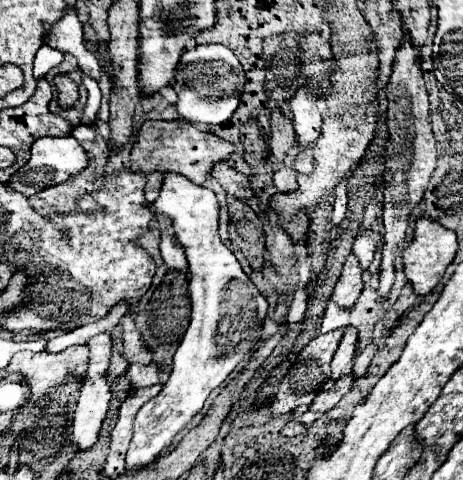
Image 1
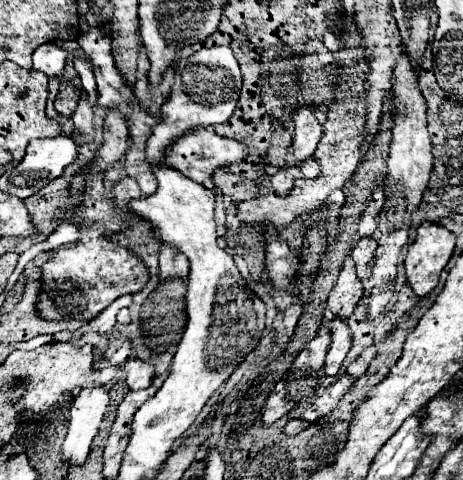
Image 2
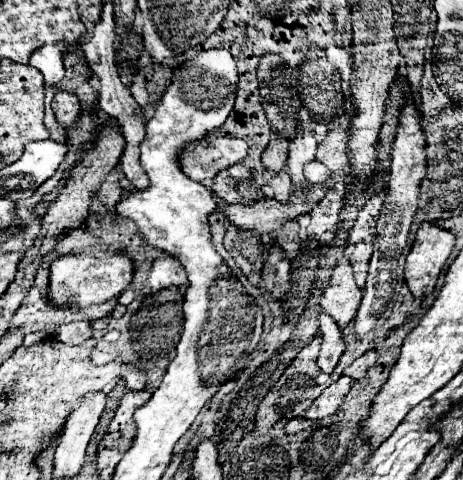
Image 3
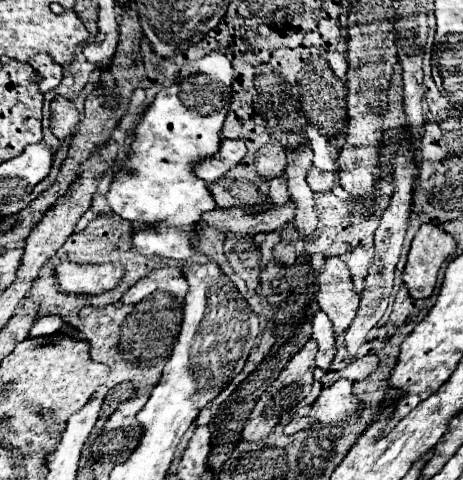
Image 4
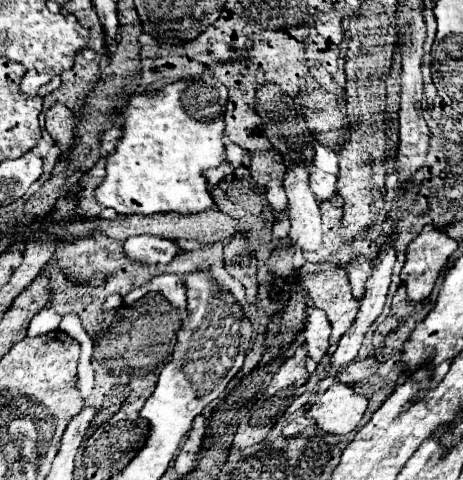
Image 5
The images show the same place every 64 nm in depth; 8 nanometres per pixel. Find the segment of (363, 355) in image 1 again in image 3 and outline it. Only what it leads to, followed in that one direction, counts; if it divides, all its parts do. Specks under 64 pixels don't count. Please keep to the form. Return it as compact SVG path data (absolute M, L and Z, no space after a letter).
M372 350L372 352L366 352L364 356L360 356L356 362L352 362L346 370L344 370L344 376L350 376L350 378L354 378L354 380L358 380L358 378L362 378L366 372L368 372L368 368L372 366L372 364L376 364L376 360L378 360L378 354Z

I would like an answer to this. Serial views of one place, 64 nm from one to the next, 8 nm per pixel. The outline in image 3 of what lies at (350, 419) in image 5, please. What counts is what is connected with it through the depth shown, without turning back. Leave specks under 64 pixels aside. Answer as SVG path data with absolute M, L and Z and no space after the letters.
M340 376L338 382L334 382L332 386L324 388L322 394L312 402L312 406L306 410L306 418L312 420L322 420L328 416L334 416L336 410L340 408L344 396L350 392L352 388L352 378L348 376Z

